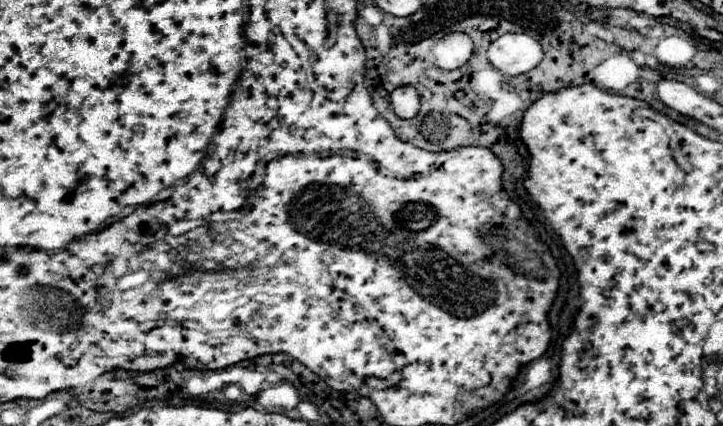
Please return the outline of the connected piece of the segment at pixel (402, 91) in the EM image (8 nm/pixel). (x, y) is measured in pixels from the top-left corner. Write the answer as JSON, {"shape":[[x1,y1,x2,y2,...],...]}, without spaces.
{"shape":[[401,86,391,92,391,106,399,118,413,118,419,112,419,96,413,86]]}

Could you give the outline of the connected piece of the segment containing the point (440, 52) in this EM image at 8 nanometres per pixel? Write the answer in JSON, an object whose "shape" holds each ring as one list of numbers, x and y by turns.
{"shape":[[453,32,437,40,431,50,431,60,441,70,455,70,463,66,473,52,473,42,463,32]]}

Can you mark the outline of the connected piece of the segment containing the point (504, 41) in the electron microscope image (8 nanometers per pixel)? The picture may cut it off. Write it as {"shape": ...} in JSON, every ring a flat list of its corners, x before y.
{"shape":[[503,34,489,46,489,62,507,76,519,76,535,68,543,50,529,34]]}

